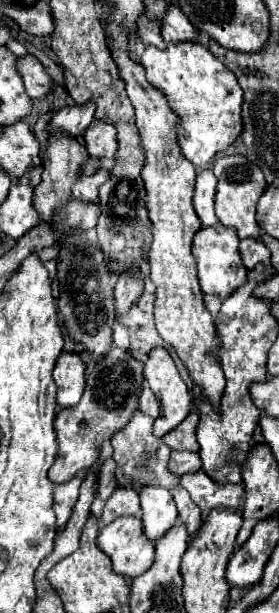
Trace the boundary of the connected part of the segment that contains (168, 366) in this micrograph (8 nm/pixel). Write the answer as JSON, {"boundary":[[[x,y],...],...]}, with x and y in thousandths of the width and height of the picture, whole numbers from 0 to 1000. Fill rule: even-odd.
{"boundary":[[[559,564],[530,574],[530,587],[516,591],[516,620],[530,623],[538,636],[559,643],[559,649],[573,653],[573,679],[552,685],[552,695],[545,695],[545,705],[552,711],[588,711],[595,705],[609,705],[616,698],[631,698],[631,692],[645,692],[659,685],[659,679],[681,675],[688,669],[688,643],[674,639],[667,626],[652,623],[609,577],[595,568],[581,564]]]}

